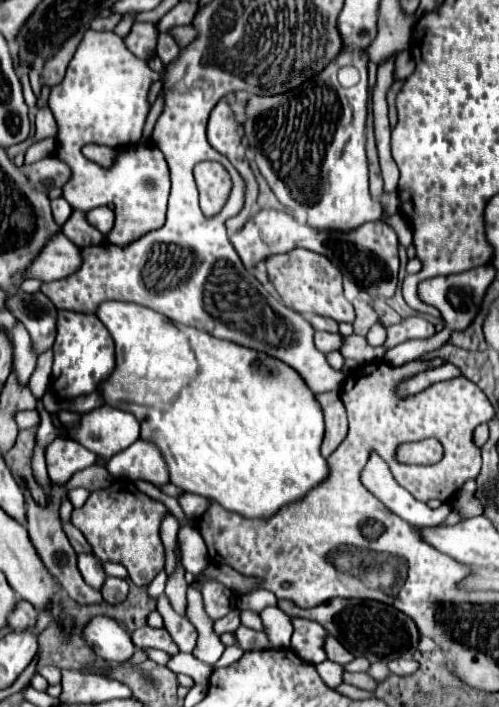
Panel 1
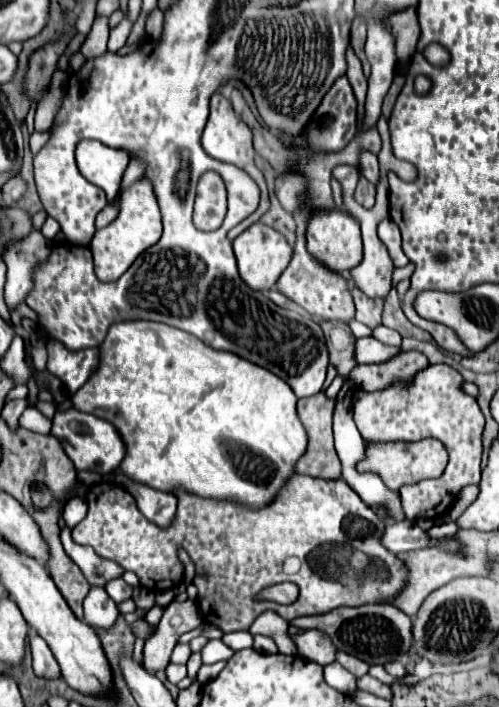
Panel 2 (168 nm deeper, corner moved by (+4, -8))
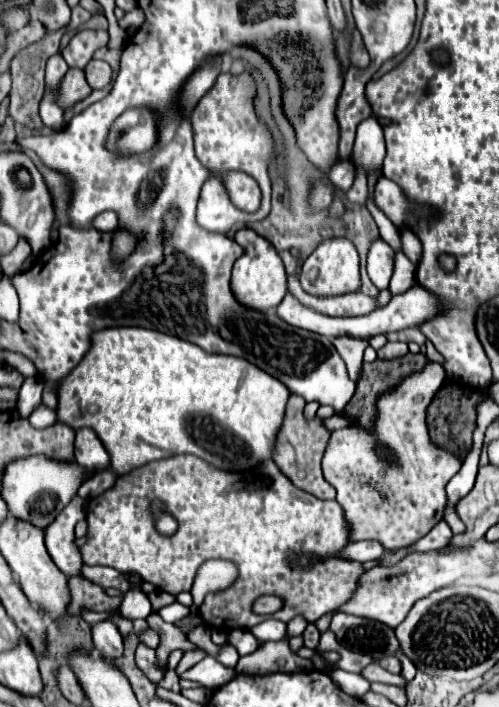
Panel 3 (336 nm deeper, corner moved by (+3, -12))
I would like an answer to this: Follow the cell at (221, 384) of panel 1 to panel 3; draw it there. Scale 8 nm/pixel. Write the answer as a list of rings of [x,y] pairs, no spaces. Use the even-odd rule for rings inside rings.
[[[106,328],[106,330],[96,330],[96,332],[92,334],[88,352],[86,352],[84,358],[80,360],[80,364],[78,364],[66,378],[62,378],[62,380],[58,382],[56,396],[58,396],[58,408],[56,408],[58,420],[64,422],[64,424],[68,424],[68,426],[72,426],[74,430],[78,430],[78,428],[92,428],[92,430],[96,432],[96,436],[102,440],[106,452],[110,454],[110,468],[116,470],[118,474],[126,474],[126,472],[130,472],[132,468],[138,468],[138,466],[148,464],[148,462],[152,462],[152,460],[168,458],[168,456],[174,456],[174,454],[194,454],[194,456],[200,456],[202,460],[206,460],[206,462],[210,462],[210,464],[214,464],[214,466],[218,466],[218,468],[222,468],[222,470],[248,470],[248,468],[254,468],[256,462],[266,460],[266,458],[272,458],[272,446],[274,446],[274,440],[276,440],[276,430],[280,430],[282,416],[284,416],[284,408],[286,408],[286,400],[288,400],[290,392],[288,392],[288,388],[284,388],[284,384],[280,384],[276,378],[268,376],[264,370],[256,368],[254,364],[248,364],[248,360],[246,360],[246,366],[244,366],[244,360],[242,360],[242,358],[234,358],[234,356],[226,356],[226,354],[208,354],[208,352],[204,352],[202,348],[198,348],[196,344],[190,344],[190,342],[186,342],[186,340],[180,340],[180,338],[174,338],[174,336],[170,336],[170,334],[162,334],[162,332],[156,332],[156,330],[146,330],[146,328]]]

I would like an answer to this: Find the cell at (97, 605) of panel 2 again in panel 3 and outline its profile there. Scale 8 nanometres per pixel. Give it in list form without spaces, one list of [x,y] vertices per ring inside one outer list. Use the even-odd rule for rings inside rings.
[[[108,620],[92,624],[92,638],[94,638],[94,648],[100,652],[104,660],[118,660],[122,658],[124,644],[118,628],[110,624]]]

